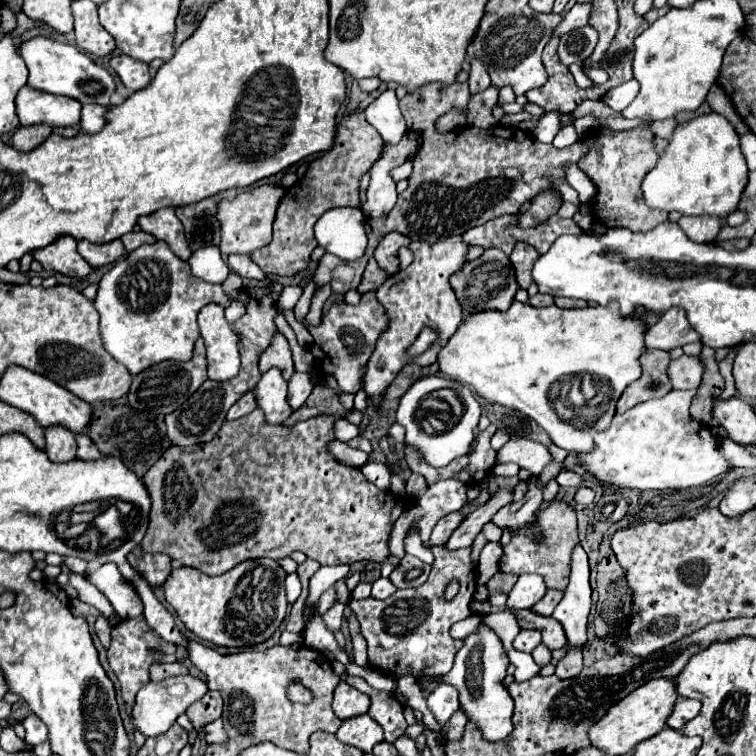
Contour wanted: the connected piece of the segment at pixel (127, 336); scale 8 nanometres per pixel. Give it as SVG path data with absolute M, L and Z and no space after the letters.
M156 241L154 245L138 247L102 277L94 307L100 313L104 347L132 375L138 375L160 361L192 359L194 343L200 335L196 317L208 303L218 303L226 309L232 297L224 293L222 285L194 277L186 261L178 259L164 241Z

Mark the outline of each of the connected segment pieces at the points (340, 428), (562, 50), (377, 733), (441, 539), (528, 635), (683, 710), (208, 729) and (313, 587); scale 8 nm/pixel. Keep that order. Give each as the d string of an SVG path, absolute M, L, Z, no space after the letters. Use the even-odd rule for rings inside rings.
M340 419L340 421L336 421L338 425L336 425L336 437L340 439L340 441L350 441L350 439L354 439L354 437L358 437L360 435L360 429L356 427L356 425L352 425L352 423L348 423L346 419Z
M580 27L574 29L572 33L566 33L560 37L558 45L558 55L564 65L572 65L576 61L584 61L586 57L592 55L594 47L598 41L598 33L592 27Z
M368 713L342 721L342 727L338 729L336 737L346 745L362 749L364 753L372 751L374 745L384 741L382 727L376 721L372 721L372 717L368 717Z
M454 511L454 513L444 515L444 517L436 523L436 527L434 527L434 531L432 531L432 537L430 537L430 543L432 543L432 545L446 545L448 537L454 533L456 527L460 527L460 523L464 521L464 517L466 517L466 515L460 513L460 511Z
M522 629L522 631L516 635L516 639L514 639L514 649L516 649L516 651L532 653L538 645L540 645L540 633L538 633L538 631Z
M678 699L676 701L676 705L674 705L674 709L672 709L672 715L668 717L668 721L666 721L666 725L670 727L670 729L682 729L692 717L696 717L700 713L700 701L696 701L696 699Z
M216 719L212 723L208 723L204 727L204 733L206 733L206 743L224 743L228 741L228 735L224 733L224 727L222 727L222 719Z
M334 565L334 567L320 567L314 577L310 579L310 595L308 595L308 609L304 613L306 623L312 621L312 617L316 615L316 603L320 599L320 595L330 589L336 581L346 579L348 577L348 565Z

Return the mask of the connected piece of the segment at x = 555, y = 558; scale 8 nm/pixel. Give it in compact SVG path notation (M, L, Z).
M552 501L546 509L538 513L538 527L542 531L542 541L534 541L528 537L528 533L518 533L512 537L510 545L504 547L504 557L500 561L502 573L538 573L544 577L548 589L564 591L568 585L568 561L572 555L572 549L578 543L578 531L576 531L576 511L566 505L564 501Z

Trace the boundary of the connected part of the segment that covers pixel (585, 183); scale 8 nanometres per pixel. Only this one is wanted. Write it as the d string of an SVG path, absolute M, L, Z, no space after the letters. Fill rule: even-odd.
M570 165L570 167L566 169L566 181L578 191L580 203L590 203L592 195L596 195L596 187L594 187L592 181L586 177L586 173L580 171L576 165Z

